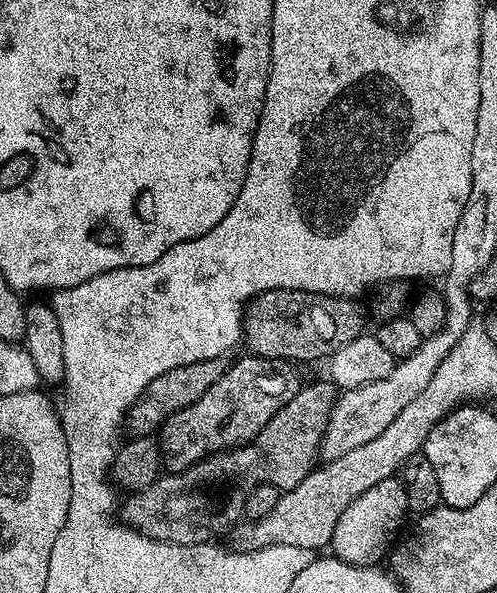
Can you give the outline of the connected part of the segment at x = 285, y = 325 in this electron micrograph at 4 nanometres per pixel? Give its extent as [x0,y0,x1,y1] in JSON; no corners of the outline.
[242,290,367,362]

